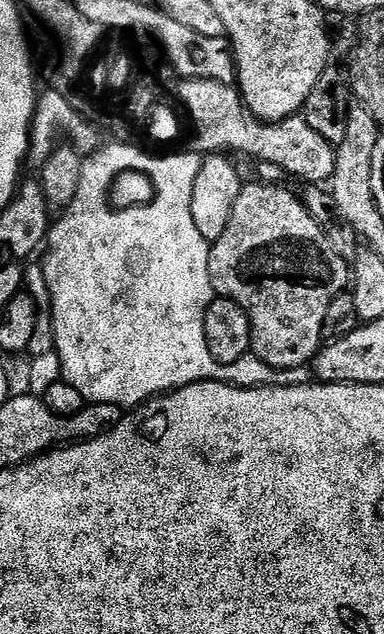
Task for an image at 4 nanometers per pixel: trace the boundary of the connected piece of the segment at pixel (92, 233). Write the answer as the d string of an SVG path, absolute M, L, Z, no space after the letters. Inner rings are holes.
M143 151L143 160L145 160L145 170L138 168L124 168L116 176L115 183L109 180L111 196L108 199L108 205L105 206L105 200L99 198L101 194L87 196L87 200L81 204L83 198L73 196L73 200L67 208L62 209L59 221L50 225L45 241L45 251L43 256L43 280L47 283L47 292L51 295L51 328L55 331L55 344L62 365L62 379L69 382L71 386L80 391L83 400L92 404L113 404L124 410L130 410L141 404L155 399L156 396L166 395L168 392L184 388L186 385L196 384L198 381L217 380L223 383L238 383L244 388L260 387L279 387L281 385L305 385L312 383L313 372L310 367L290 368L280 372L276 368L271 368L267 363L261 362L254 353L250 352L243 356L241 364L223 365L216 362L209 350L207 331L205 322L207 321L208 308L213 299L213 289L211 279L209 278L209 254L211 253L211 244L197 230L193 223L193 182L197 182L197 174L201 170L204 157L198 152L177 152L174 154L152 154L150 151ZM138 184L144 184L143 193L132 202L131 208L119 208L127 200L126 188L135 188Z

